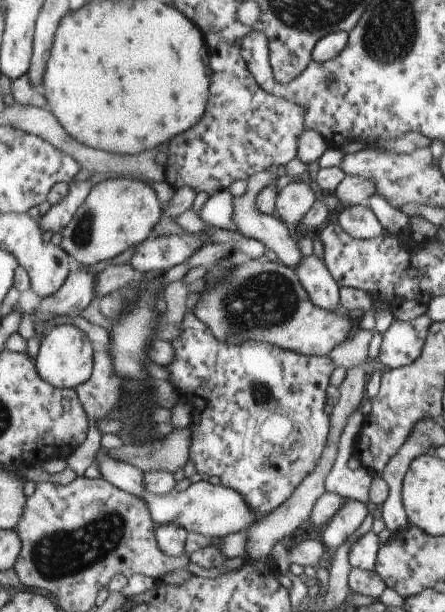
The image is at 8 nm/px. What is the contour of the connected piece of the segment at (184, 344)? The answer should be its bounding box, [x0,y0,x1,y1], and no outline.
[165,258,335,517]

